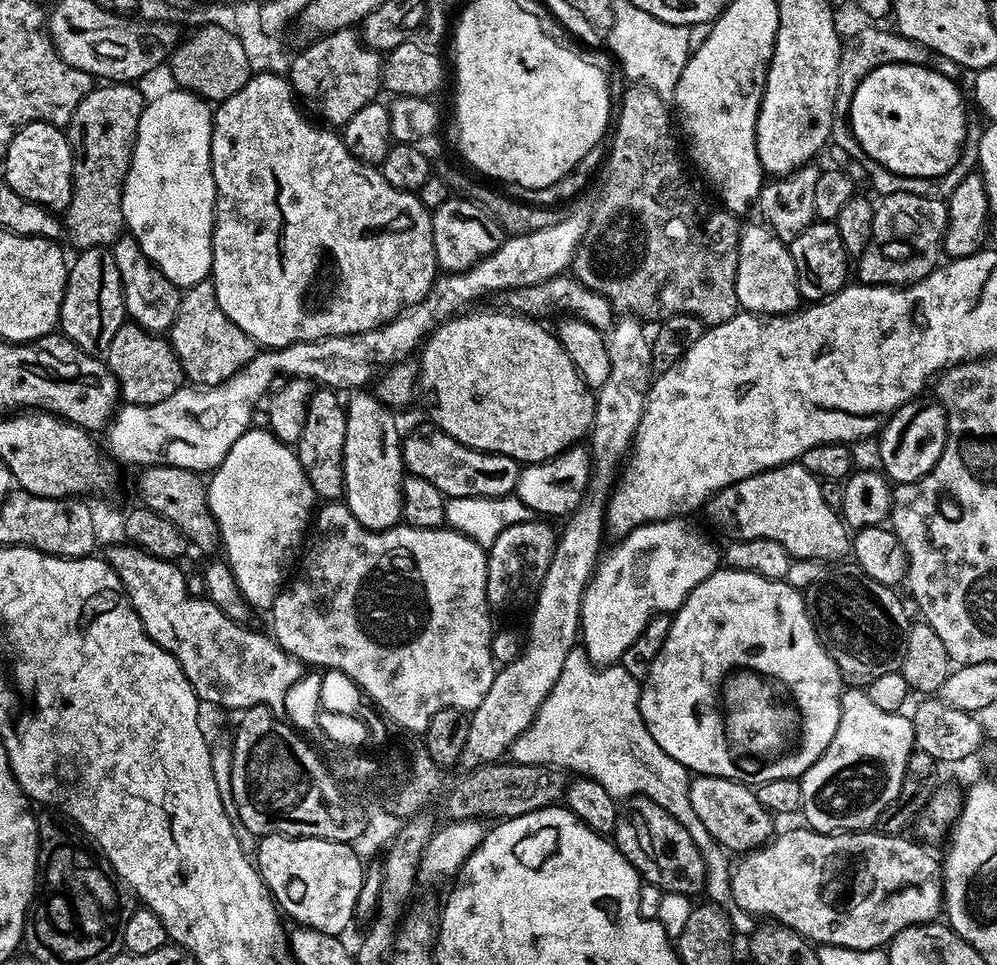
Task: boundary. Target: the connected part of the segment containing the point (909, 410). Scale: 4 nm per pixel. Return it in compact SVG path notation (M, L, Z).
M913 398L903 404L894 415L889 416L878 433L881 464L879 467L893 485L918 482L923 476L930 474L938 458L942 458L942 450L948 437L948 415L944 413L939 399L924 399Z

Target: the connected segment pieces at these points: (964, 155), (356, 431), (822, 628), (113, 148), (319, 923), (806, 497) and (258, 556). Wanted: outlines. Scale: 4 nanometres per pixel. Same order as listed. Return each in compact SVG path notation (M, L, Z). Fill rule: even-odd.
M872 24L860 29L852 36L848 35L843 39L840 50L839 60L839 88L835 96L835 117L832 120L832 128L829 139L831 143L836 144L837 148L847 159L862 162L865 166L868 184L871 185L881 197L889 196L896 193L910 193L930 197L946 198L958 190L958 185L965 180L971 172L977 171L978 168L978 150L974 146L966 146L960 151L958 162L946 174L941 176L900 176L892 171L885 170L876 160L872 160L865 151L862 150L861 144L854 138L852 125L848 123L850 106L853 104L854 90L861 84L862 79L867 74L872 73L875 69L883 65L890 64L919 64L921 63L922 49L920 44L914 43L912 39L907 39L895 30L884 30Z
M360 390L346 404L346 446L344 447L344 495L343 503L347 504L350 514L375 532L394 528L402 520L402 486L406 469L404 466L404 449L402 431L396 425L393 409L383 404L371 391Z
M857 566L850 568L836 568L825 571L818 582L814 582L803 593L804 605L808 607L808 616L812 625L816 627L820 641L824 643L824 649L834 658L834 662L840 671L845 685L849 688L867 689L874 678L881 674L898 672L902 666L902 658L906 654L906 638L908 637L908 625L910 617L900 601L899 591L895 587L888 587L882 582L864 573Z
M104 82L99 86L93 87L92 91L86 94L86 98L82 98L82 102L78 102L78 110L74 110L74 114L66 126L66 135L72 147L72 197L70 198L70 206L62 214L62 228L66 236L69 236L77 244L77 249L108 248L115 244L125 231L126 225L122 214L122 190L124 189L124 179L128 173L128 167L132 161L132 148L136 144L138 122L146 103L146 96L143 96L136 88L139 87L132 82Z
M266 836L254 849L254 863L287 919L331 936L344 934L354 924L366 866L348 842L323 836Z
M799 462L784 464L781 468L771 468L750 478L742 478L737 484L726 486L708 501L707 512L713 526L718 531L725 532L729 541L770 538L770 542L778 542L778 546L785 548L789 556L797 560L829 562L828 560L836 560L839 556L847 557L850 552L850 532L839 511L826 506L826 498L822 498L820 480L811 476Z
M249 427L238 442L230 446L230 454L226 454L211 473L212 481L209 479L206 487L208 505L220 531L222 556L228 561L238 590L244 595L244 603L252 610L268 610L301 555L318 497L295 451L267 427L256 427Z

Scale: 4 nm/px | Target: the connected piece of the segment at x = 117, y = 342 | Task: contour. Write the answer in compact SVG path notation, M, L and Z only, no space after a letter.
M125 322L114 334L106 349L106 363L116 380L119 395L130 404L157 404L182 386L184 372L176 351L163 335L148 332L134 323Z

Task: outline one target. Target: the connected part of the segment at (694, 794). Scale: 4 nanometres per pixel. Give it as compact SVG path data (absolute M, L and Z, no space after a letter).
M696 774L688 781L688 793L690 794L690 806L694 810L694 814L698 814L700 827L705 828L716 840L716 843L729 853L750 852L753 848L758 848L761 844L766 844L772 839L774 835L774 829L772 829L773 813L764 809L762 802L758 802L755 791L749 785L740 784L737 780Z

